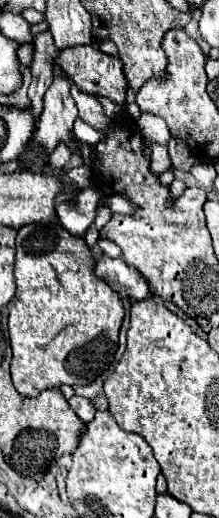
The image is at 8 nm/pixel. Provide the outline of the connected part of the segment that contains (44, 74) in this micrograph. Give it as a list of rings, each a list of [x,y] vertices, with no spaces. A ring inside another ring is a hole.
[[[48,31],[36,35],[36,39],[34,39],[34,61],[30,65],[32,83],[30,83],[30,89],[28,89],[28,97],[32,101],[30,113],[34,117],[34,123],[40,119],[44,89],[48,89],[50,83],[52,83],[56,53],[58,53],[58,49],[54,47],[54,41],[52,41]]]

